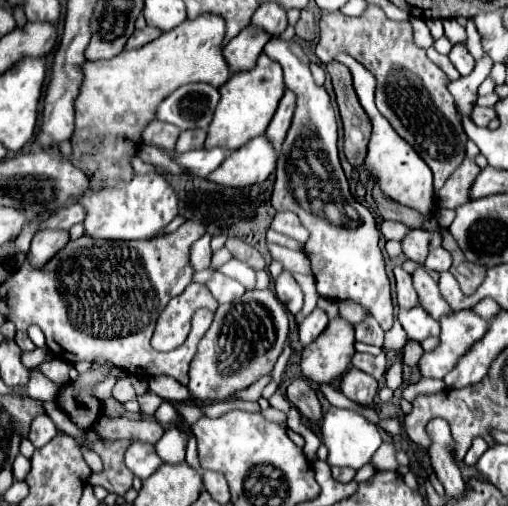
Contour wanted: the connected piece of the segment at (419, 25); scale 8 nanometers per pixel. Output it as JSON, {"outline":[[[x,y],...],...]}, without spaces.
{"outline":[[[412,17],[410,23],[412,23],[412,27],[414,27],[414,41],[416,41],[416,45],[420,45],[420,47],[424,47],[424,49],[432,47],[432,45],[434,45],[434,39],[432,39],[430,29],[426,27],[426,23],[424,23],[422,19],[416,19],[416,17]]]}

